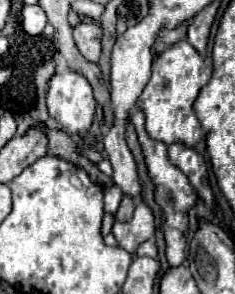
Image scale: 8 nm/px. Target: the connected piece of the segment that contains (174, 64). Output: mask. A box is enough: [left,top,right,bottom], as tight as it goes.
[137,40,211,148]

